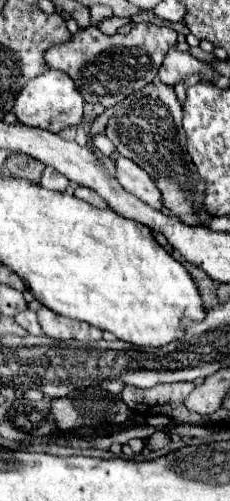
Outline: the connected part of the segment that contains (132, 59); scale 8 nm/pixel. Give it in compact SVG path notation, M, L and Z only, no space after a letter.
M142 22L136 24L124 36L122 34L106 36L98 28L90 26L78 30L68 42L50 46L44 52L44 60L48 68L62 70L74 80L86 104L102 104L104 108L110 108L128 98L132 92L150 84L158 74L164 54L174 44L176 44L176 32L168 26Z

